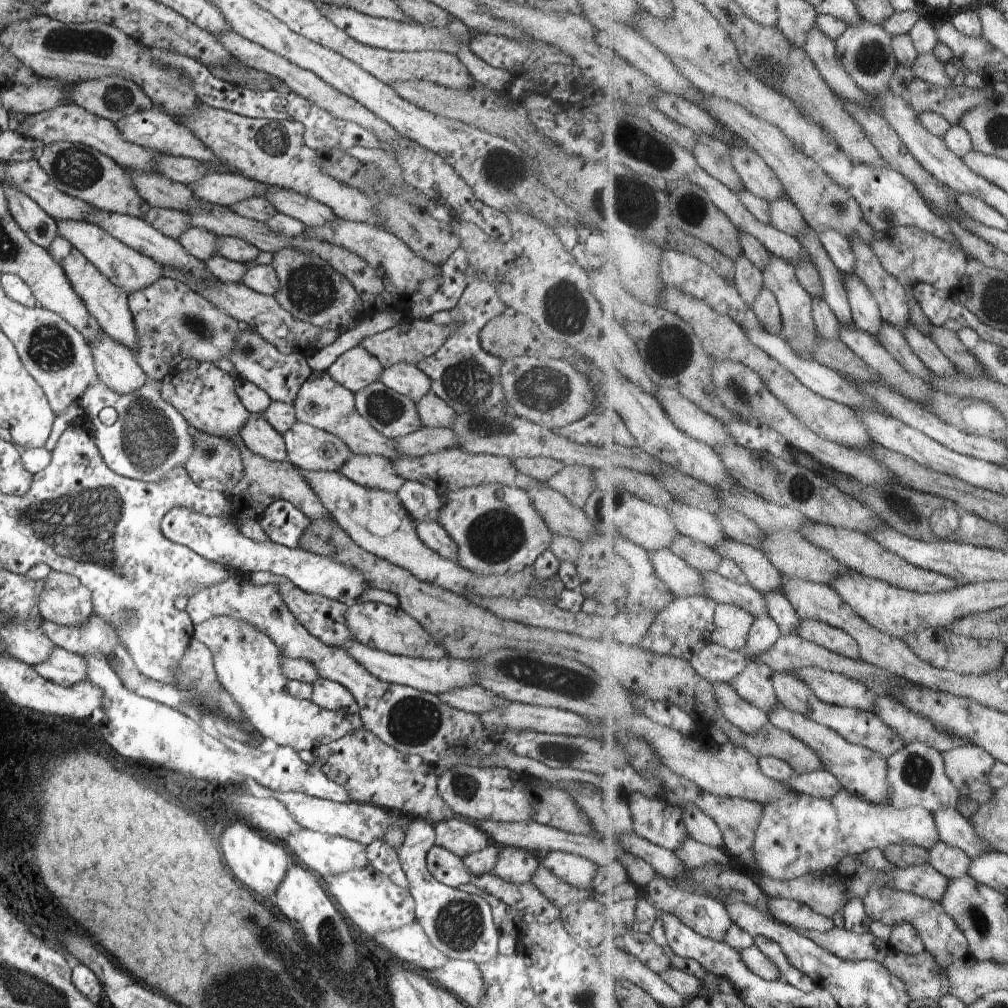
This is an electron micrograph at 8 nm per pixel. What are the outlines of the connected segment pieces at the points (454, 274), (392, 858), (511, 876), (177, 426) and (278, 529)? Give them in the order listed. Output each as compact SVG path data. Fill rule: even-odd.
M460 248L456 249L442 265L442 281L438 292L433 294L426 303L411 304L414 319L430 319L434 313L453 309L466 290L469 283L466 276L466 269L469 267L466 252Z
M374 840L366 846L366 863L384 872L399 887L408 887L408 879L402 870L397 850L384 840Z
M498 846L498 860L494 870L489 872L506 882L514 884L530 883L538 865L539 855L521 848Z
M96 382L96 384L92 384L92 386L88 386L84 390L79 403L84 409L85 425L91 431L103 461L116 474L136 480L143 480L144 482L162 480L167 475L169 476L176 466L184 468L188 458L190 458L190 454L192 454L192 450L194 450L192 432L190 432L188 422L184 420L182 414L162 398L161 390L157 390L152 385L144 384L140 390L136 390L132 394L120 396L120 394L112 392L104 382ZM106 406L112 406L118 412L118 419L110 426L103 424L98 419L100 410L106 408Z
M284 499L260 508L255 517L268 539L288 548L300 548L300 536L310 524L310 519L299 508Z

